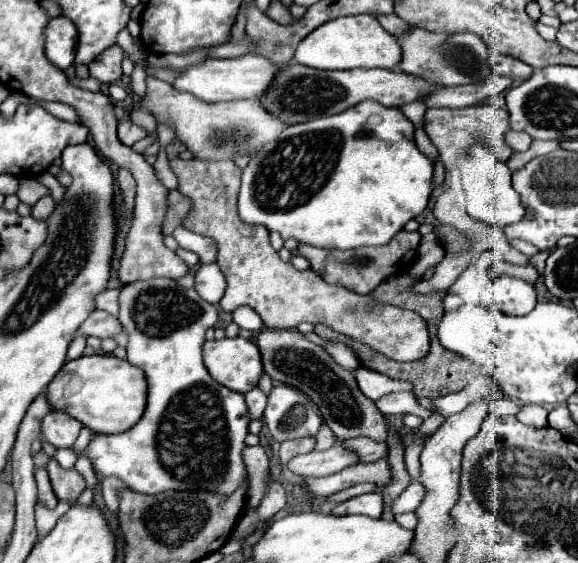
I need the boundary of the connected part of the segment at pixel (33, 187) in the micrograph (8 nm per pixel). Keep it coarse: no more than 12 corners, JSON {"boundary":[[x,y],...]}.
{"boundary":[[20,178],[20,202],[32,206],[50,192],[34,178]]}

